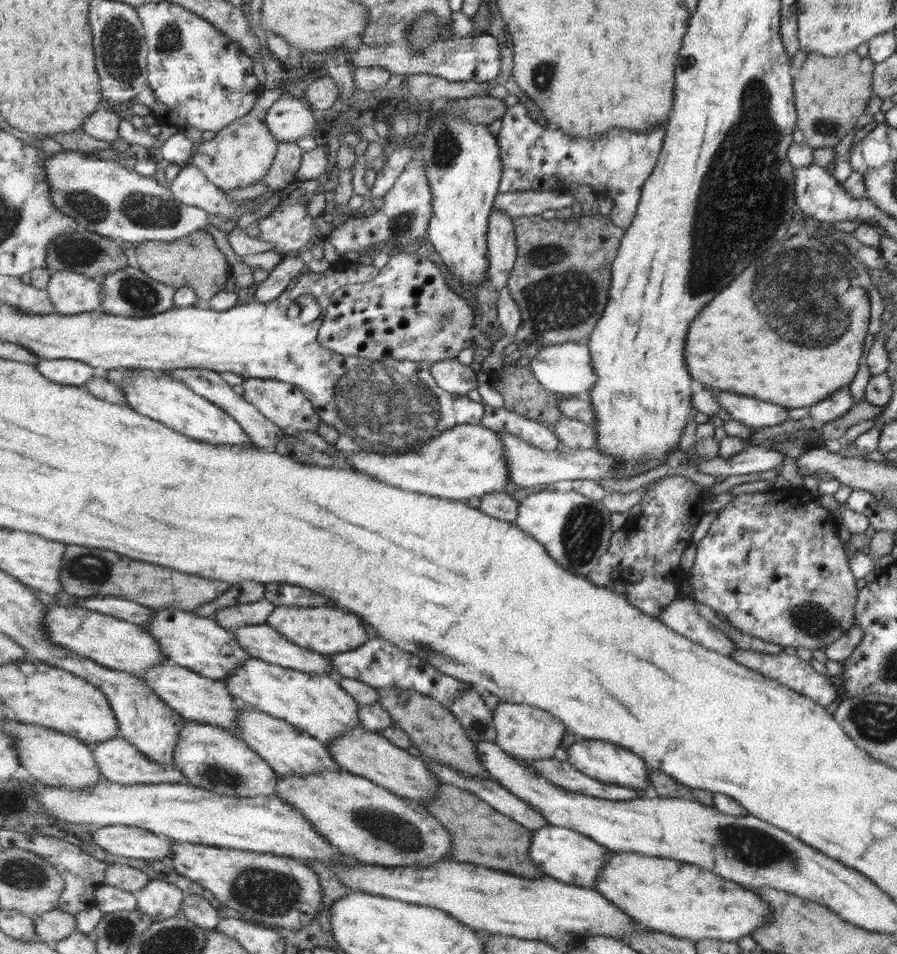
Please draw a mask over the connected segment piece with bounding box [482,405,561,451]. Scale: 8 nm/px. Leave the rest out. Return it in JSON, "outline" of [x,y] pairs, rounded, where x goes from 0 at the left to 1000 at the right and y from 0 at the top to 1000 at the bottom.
{"outline":[[[545,425],[541,427],[542,431],[537,438],[537,445],[541,449],[554,453],[569,453],[603,472],[618,473],[623,470],[625,461],[610,444],[592,440],[563,428],[550,428]]]}

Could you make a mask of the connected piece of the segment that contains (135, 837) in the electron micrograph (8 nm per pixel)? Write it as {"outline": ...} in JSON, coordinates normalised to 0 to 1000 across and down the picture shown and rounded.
{"outline":[[[117,866],[104,872],[105,882],[124,895],[158,903],[177,901],[192,896],[197,882],[153,866]]]}

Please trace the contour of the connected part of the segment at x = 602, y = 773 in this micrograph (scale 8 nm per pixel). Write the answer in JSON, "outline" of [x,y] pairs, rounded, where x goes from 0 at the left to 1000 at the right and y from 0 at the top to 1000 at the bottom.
{"outline":[[[651,775],[649,778],[639,779],[631,788],[634,800],[654,813],[663,814],[663,818],[722,830],[726,807],[722,807],[721,798],[700,784],[681,777]]]}

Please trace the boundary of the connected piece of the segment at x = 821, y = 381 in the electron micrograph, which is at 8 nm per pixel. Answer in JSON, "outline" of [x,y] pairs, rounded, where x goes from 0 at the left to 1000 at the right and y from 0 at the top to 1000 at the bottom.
{"outline":[[[893,242],[865,254],[861,259],[849,264],[836,277],[835,281],[827,284],[808,302],[808,306],[802,312],[795,312],[795,317],[793,319],[788,318],[788,323],[784,323],[784,327],[779,327],[779,331],[775,331],[775,335],[770,340],[770,348],[766,352],[765,377],[770,394],[777,398],[775,401],[778,401],[785,408],[795,407],[795,409],[810,409],[810,411],[819,411],[819,413],[831,413],[831,415],[857,420],[876,429],[893,428],[895,426],[903,427],[934,407],[944,406],[951,398],[951,394],[955,390],[955,384],[958,384],[958,373],[960,373],[962,365],[962,354],[967,350],[965,344],[969,333],[967,305],[957,300],[954,295],[946,291],[949,285],[950,280],[945,274],[928,262],[925,257],[916,255],[899,243]]]}

